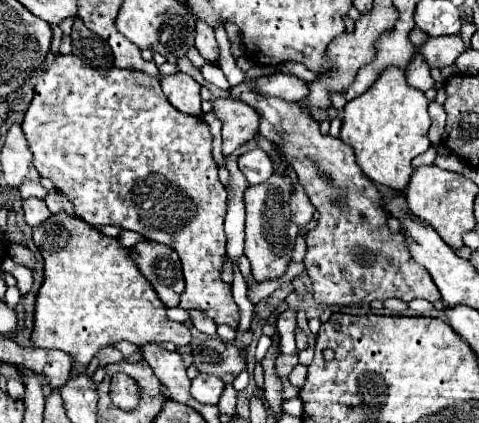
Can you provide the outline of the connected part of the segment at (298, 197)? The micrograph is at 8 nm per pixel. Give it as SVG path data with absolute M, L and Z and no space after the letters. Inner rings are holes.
M300 183L294 187L294 195L290 197L290 209L292 209L292 223L304 235L304 227L310 223L310 219L314 215L314 205L306 197L304 189L300 187Z

